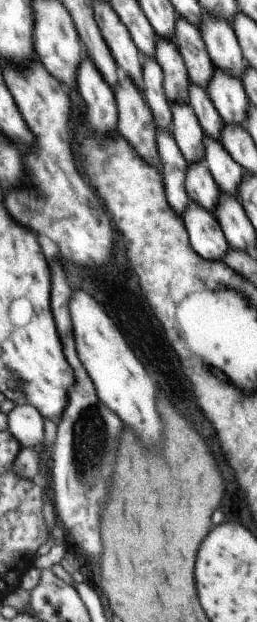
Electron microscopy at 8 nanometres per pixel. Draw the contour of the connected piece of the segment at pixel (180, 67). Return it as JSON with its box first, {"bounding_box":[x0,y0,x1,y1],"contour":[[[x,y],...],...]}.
{"bounding_box":[155,37,188,103],"contour":[[[156,37],[155,61],[162,71],[162,88],[169,103],[185,102],[188,75],[171,39]]]}

